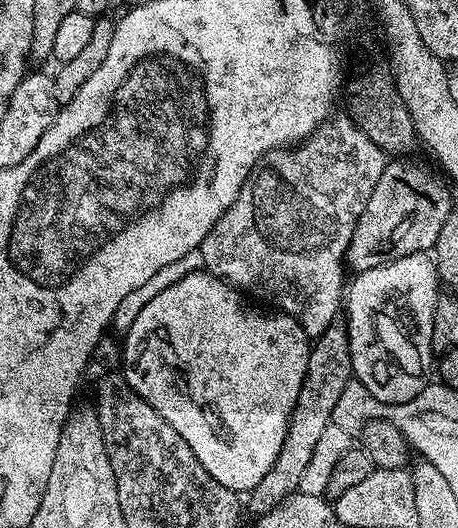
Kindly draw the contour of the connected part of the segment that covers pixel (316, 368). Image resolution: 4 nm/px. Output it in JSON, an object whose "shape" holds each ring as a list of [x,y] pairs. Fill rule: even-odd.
{"shape":[[[345,325],[329,326],[323,334],[313,339],[306,375],[290,413],[284,444],[280,444],[280,456],[276,456],[276,464],[272,464],[268,476],[264,476],[264,480],[260,480],[260,484],[256,484],[256,488],[249,491],[248,498],[252,509],[261,511],[275,500],[281,500],[297,491],[300,476],[304,476],[304,468],[308,466],[308,460],[316,450],[316,440],[320,440],[320,432],[324,432],[324,428],[331,425],[336,400],[340,400],[344,388],[352,381],[353,372],[352,352]]]}

